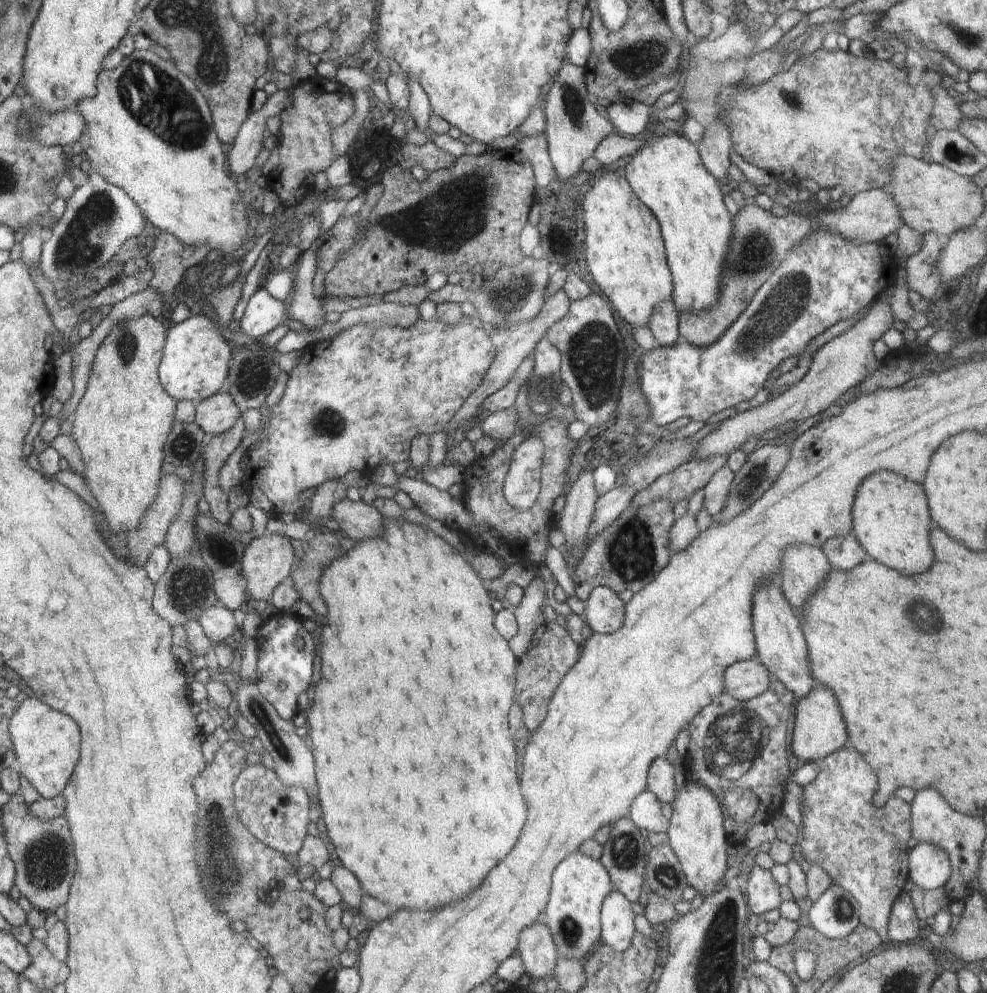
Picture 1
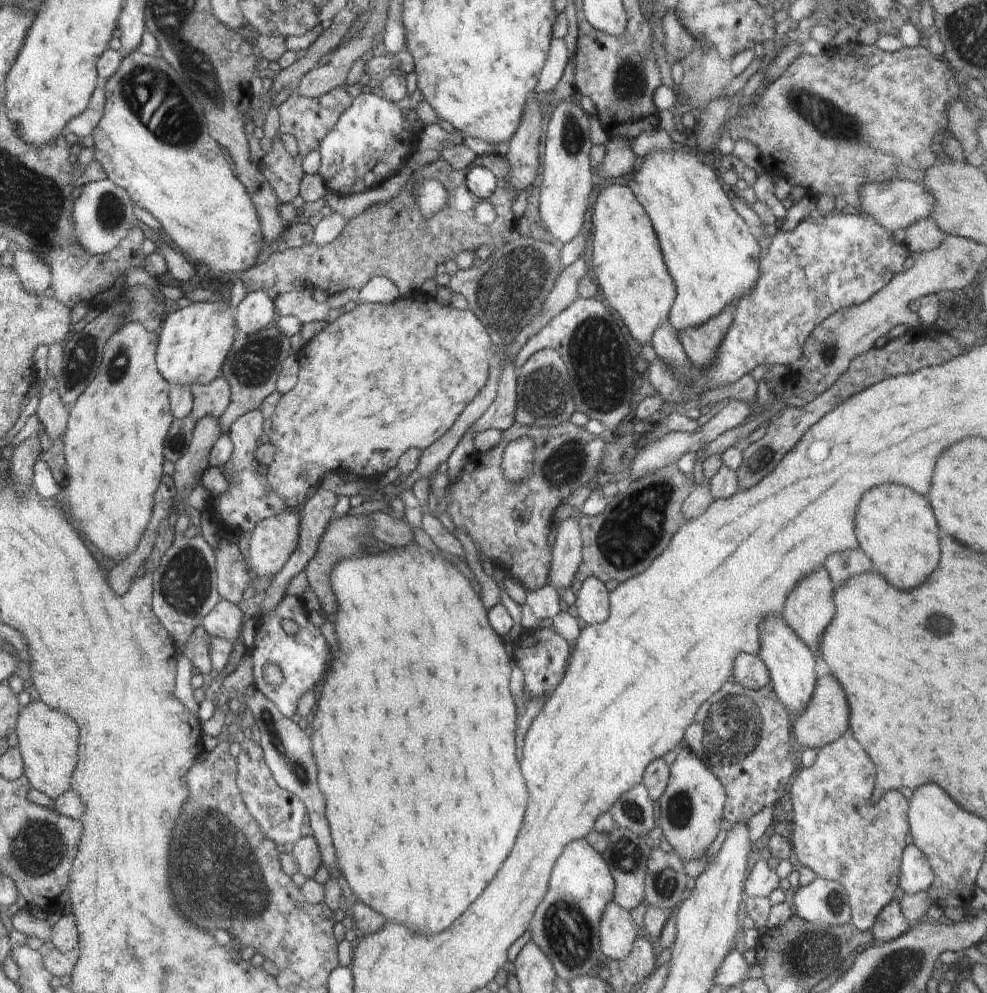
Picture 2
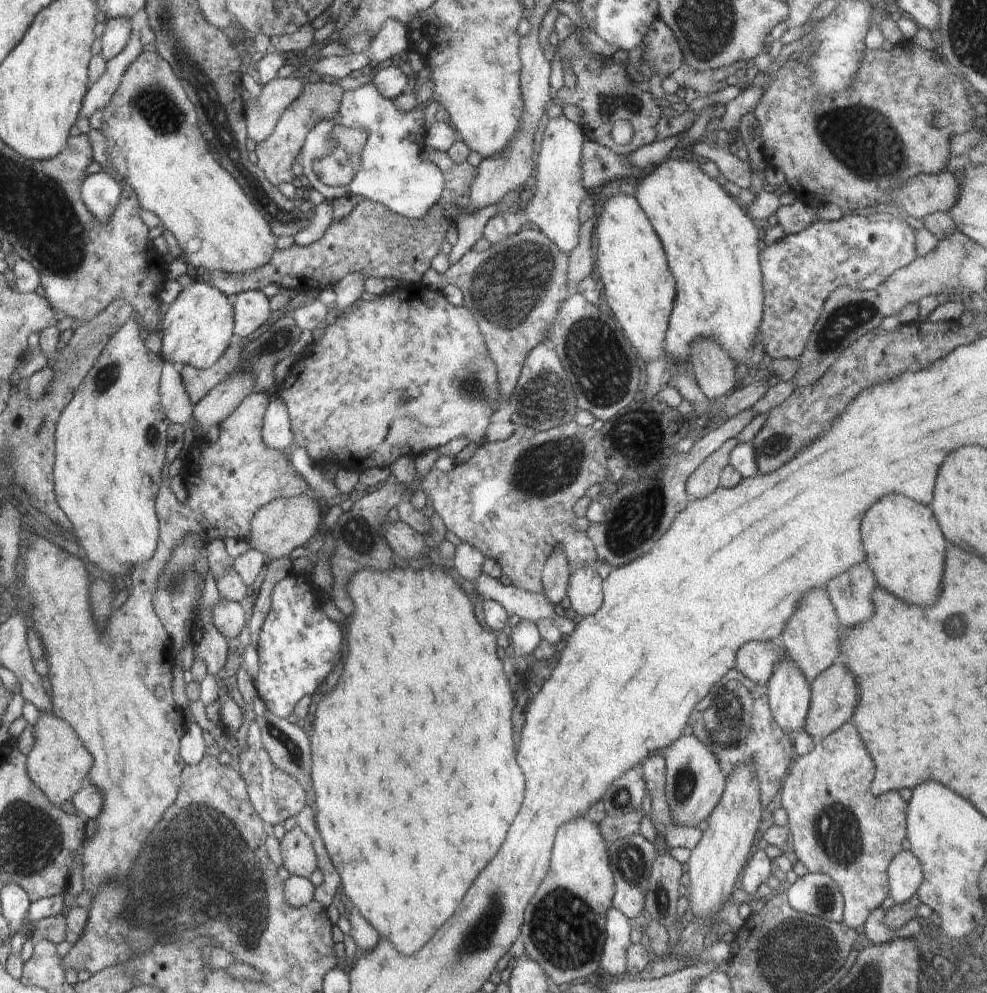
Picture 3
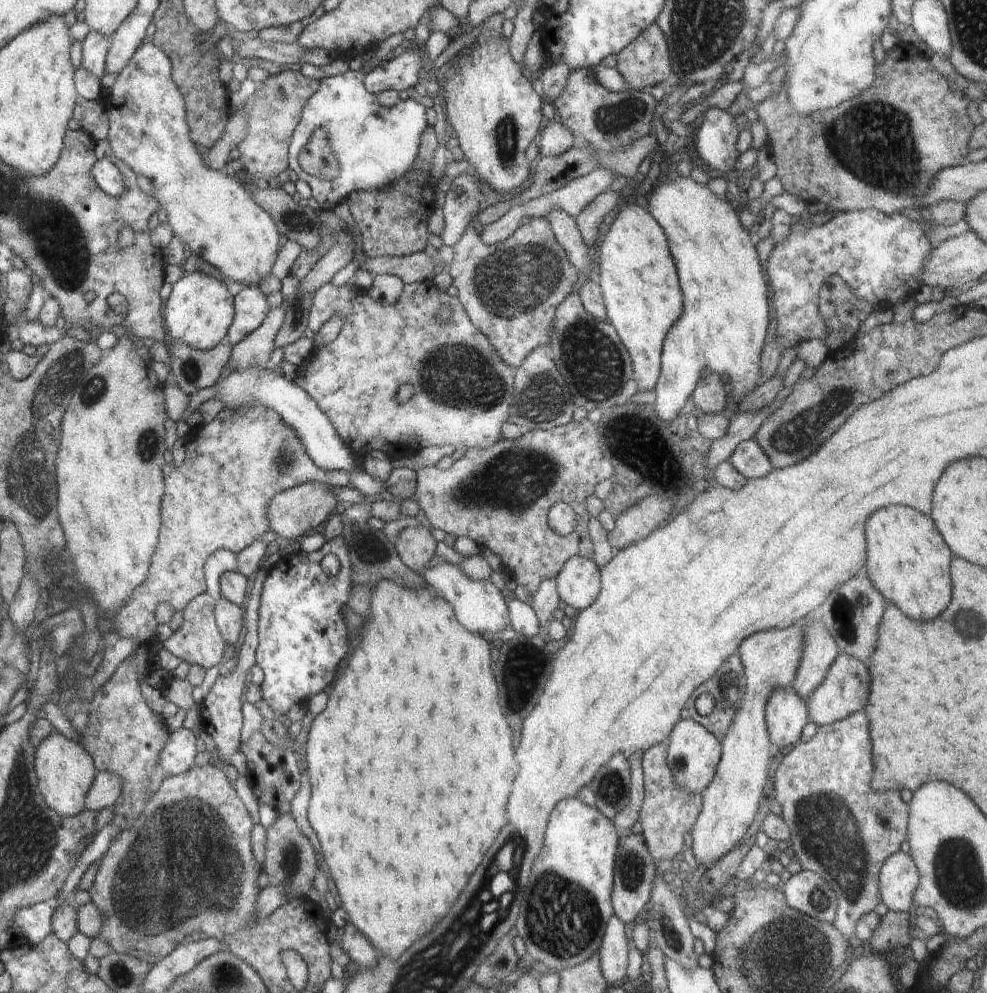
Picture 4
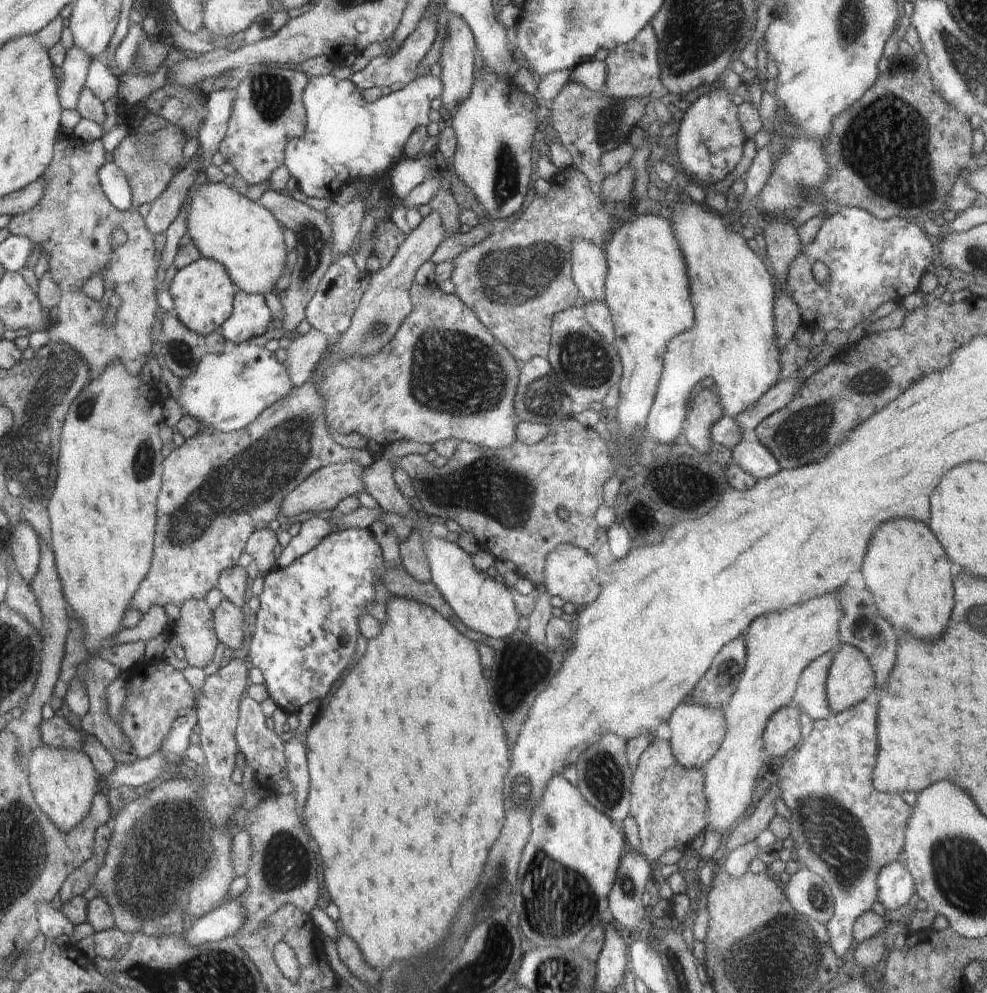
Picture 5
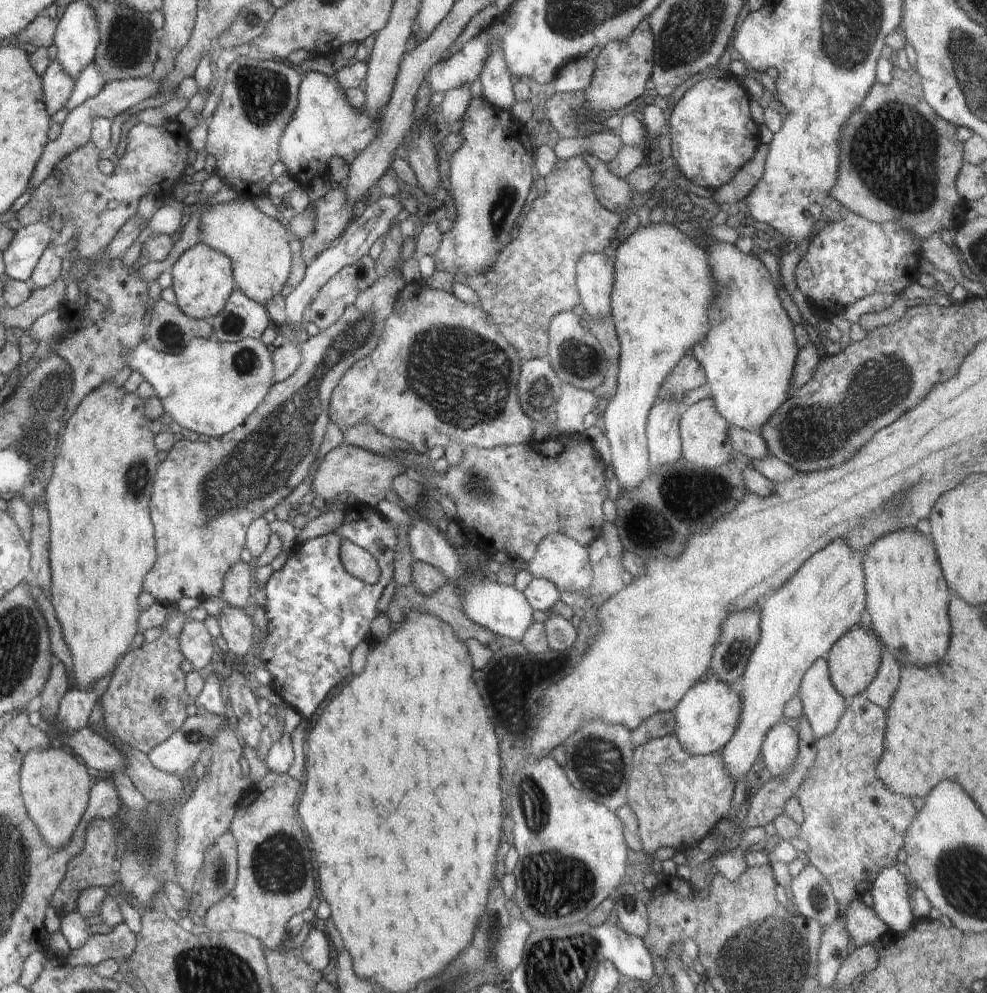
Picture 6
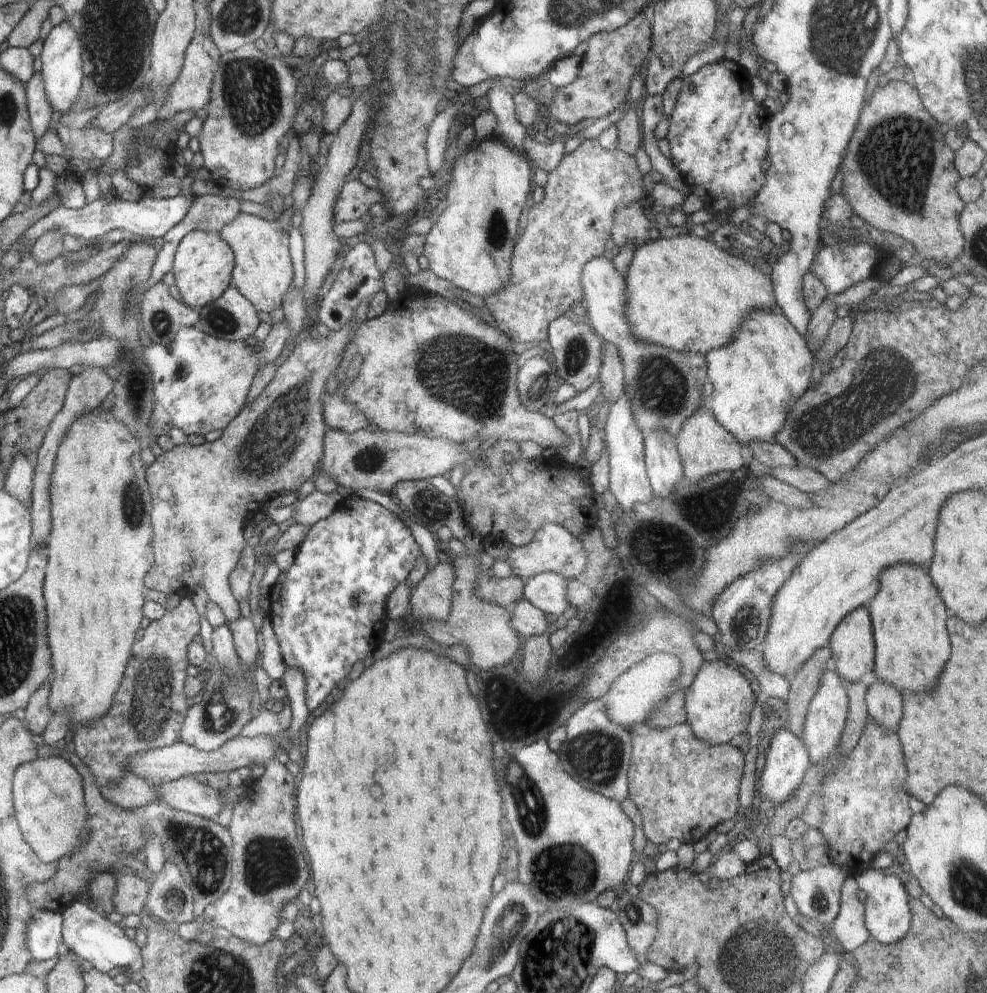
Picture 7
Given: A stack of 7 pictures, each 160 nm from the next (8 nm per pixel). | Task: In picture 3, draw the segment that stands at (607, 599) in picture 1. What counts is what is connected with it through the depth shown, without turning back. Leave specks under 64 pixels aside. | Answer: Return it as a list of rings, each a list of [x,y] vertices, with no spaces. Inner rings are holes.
[[[596,567],[578,568],[570,574],[567,596],[572,610],[580,616],[592,616],[600,610],[603,602],[603,580]]]

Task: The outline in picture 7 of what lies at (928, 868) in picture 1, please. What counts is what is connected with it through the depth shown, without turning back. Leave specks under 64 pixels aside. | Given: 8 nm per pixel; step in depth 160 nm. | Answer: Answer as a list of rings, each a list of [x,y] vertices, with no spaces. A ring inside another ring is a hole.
[[[864,869],[855,876],[857,885],[866,892],[865,923],[871,938],[882,944],[898,942],[910,930],[911,910],[910,896],[900,879],[893,874],[884,874],[880,869]]]

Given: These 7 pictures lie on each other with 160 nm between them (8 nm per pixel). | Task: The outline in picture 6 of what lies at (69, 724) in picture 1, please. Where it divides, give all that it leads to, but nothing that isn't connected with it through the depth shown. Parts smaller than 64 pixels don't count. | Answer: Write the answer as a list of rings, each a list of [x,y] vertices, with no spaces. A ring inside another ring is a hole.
[[[65,748],[34,749],[24,758],[20,781],[25,806],[34,824],[51,849],[59,850],[73,837],[87,809],[90,776],[84,764]]]

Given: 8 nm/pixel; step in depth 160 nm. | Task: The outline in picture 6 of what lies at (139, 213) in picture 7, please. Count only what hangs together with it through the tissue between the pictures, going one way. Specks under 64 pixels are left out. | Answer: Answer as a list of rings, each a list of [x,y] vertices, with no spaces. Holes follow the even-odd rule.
[[[48,221],[21,226],[2,252],[6,275],[24,282],[31,278],[35,264],[54,237],[55,232]]]

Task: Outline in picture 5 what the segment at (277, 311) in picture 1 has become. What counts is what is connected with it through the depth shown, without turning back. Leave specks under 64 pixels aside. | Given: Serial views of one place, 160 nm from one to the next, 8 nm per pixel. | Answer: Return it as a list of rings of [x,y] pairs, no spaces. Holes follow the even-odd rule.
[[[238,291],[234,299],[233,314],[220,328],[225,340],[240,344],[262,336],[272,322],[272,314],[265,295]]]

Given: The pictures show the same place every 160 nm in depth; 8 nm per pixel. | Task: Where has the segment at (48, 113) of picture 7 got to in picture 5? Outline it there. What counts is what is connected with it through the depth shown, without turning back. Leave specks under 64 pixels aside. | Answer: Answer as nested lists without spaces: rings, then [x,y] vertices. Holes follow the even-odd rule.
[[[74,45],[67,50],[65,61],[62,63],[64,79],[59,87],[61,102],[68,110],[77,108],[81,90],[85,86],[87,75],[91,68],[92,58],[83,48]]]

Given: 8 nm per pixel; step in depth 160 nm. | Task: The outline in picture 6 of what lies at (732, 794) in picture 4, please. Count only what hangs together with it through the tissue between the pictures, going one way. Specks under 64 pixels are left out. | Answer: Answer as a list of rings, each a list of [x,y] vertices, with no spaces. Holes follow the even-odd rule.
[[[837,538],[828,546],[813,554],[789,579],[782,590],[767,593],[759,604],[760,634],[758,642],[750,655],[743,674],[742,702],[738,724],[732,738],[724,745],[719,755],[727,773],[734,780],[745,783],[752,774],[752,766],[760,756],[766,733],[775,724],[784,719],[784,705],[799,694],[804,673],[822,656],[827,656],[834,643],[850,629],[860,625],[865,619],[865,576],[863,556],[866,551],[858,553],[845,539]]]

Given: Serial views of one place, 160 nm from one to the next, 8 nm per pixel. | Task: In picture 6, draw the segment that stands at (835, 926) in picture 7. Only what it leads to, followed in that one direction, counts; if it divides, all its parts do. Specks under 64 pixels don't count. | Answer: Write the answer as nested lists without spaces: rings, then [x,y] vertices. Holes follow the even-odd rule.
[[[861,899],[853,900],[845,910],[846,928],[851,936],[852,948],[872,945],[878,937],[889,932],[889,928]]]

